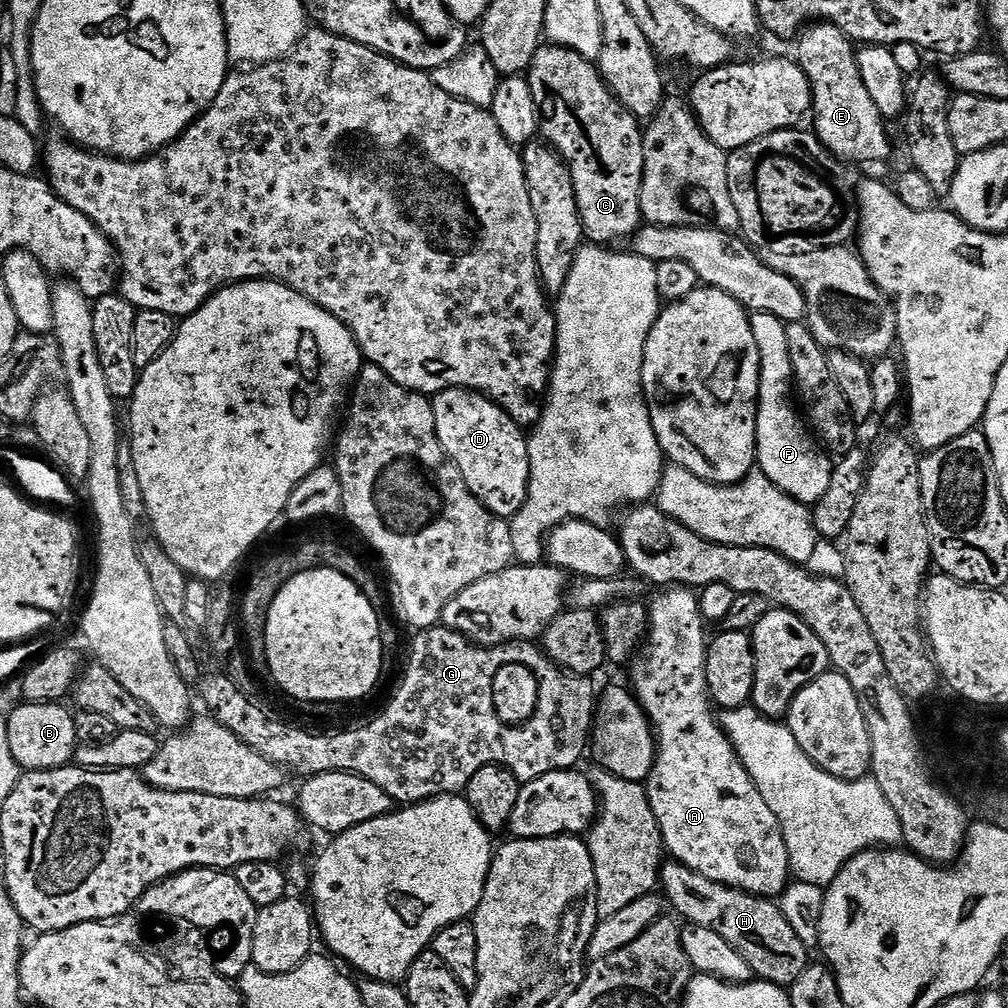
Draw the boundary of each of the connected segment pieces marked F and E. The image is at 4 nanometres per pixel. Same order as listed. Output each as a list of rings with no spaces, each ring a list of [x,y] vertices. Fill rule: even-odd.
[[[761,312],[751,313],[750,319],[760,350],[760,399],[756,405],[756,464],[759,471],[764,472],[770,478],[770,482],[774,482],[774,486],[781,488],[787,496],[793,496],[803,504],[815,506],[822,494],[830,490],[833,457],[817,443],[813,433],[806,427],[801,413],[796,413],[788,401],[788,391],[793,391],[794,381],[784,321],[774,318],[774,314]]]
[[[816,22],[800,33],[798,43],[794,56],[812,87],[810,116],[816,119],[814,131],[819,140],[833,156],[845,162],[857,160],[860,164],[880,164],[890,159],[892,140],[884,125],[886,118],[874,104],[863,81],[854,41],[838,30],[838,26]]]

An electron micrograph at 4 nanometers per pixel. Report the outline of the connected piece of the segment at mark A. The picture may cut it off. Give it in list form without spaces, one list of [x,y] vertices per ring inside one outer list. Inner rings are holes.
[[[683,586],[661,592],[664,593],[650,604],[652,645],[648,648],[648,657],[637,666],[630,688],[654,725],[658,745],[656,763],[646,787],[664,835],[664,845],[673,861],[690,866],[690,870],[698,874],[706,874],[706,878],[714,882],[722,882],[728,888],[737,888],[752,896],[780,898],[789,888],[793,875],[791,854],[787,852],[779,819],[752,781],[731,738],[720,727],[709,697],[706,658],[710,640],[707,635],[704,637],[706,621],[700,609],[700,597]]]

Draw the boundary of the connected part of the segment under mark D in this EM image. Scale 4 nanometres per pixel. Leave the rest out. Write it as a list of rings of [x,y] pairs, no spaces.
[[[451,388],[435,393],[432,409],[436,411],[436,430],[440,441],[458,470],[462,470],[462,478],[466,478],[473,494],[495,516],[516,516],[526,502],[530,482],[525,429],[483,392],[472,392],[468,388]]]

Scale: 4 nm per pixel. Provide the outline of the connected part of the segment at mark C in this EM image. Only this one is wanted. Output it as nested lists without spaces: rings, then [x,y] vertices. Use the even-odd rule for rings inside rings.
[[[542,46],[534,54],[526,79],[530,90],[534,90],[534,102],[540,111],[539,135],[568,163],[585,237],[596,246],[616,246],[619,240],[636,236],[642,227],[644,133],[641,121],[612,93],[599,67],[569,48]]]

